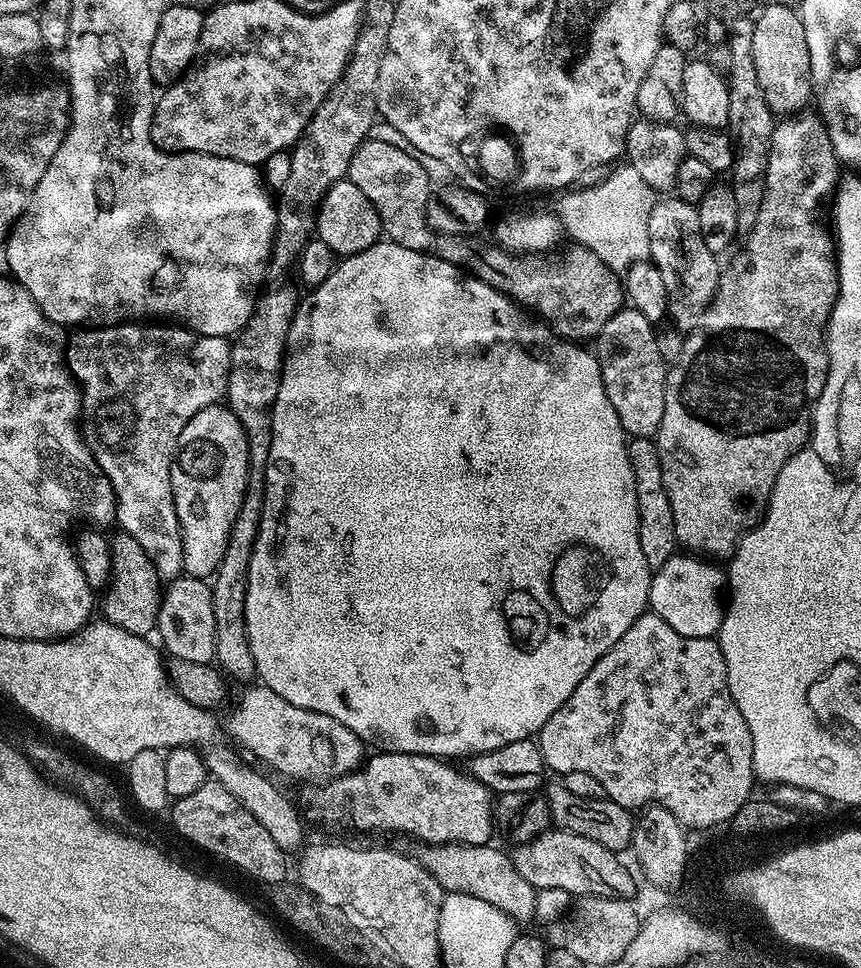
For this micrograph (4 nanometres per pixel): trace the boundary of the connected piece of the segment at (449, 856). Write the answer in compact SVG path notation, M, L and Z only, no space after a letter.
M434 844L421 847L418 859L420 865L438 881L445 893L461 892L467 896L482 898L482 902L490 902L490 906L498 906L498 910L505 912L511 920L523 922L523 920L529 919L531 921L536 914L537 889L533 888L530 882L526 882L526 878L522 878L522 874L518 874L518 870L514 870L511 857L506 852L504 854L492 847L488 844Z

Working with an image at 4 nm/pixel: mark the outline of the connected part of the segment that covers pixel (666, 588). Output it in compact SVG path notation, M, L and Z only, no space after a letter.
M677 554L671 556L663 566L655 569L652 575L651 589L648 592L649 607L656 616L662 618L668 626L676 630L678 634L682 634L683 637L711 639L719 633L724 617L722 595L725 586L726 574L719 565L690 554Z

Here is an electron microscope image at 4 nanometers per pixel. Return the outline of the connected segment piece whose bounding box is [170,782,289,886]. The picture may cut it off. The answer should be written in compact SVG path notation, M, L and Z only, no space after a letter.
M220 783L203 784L194 790L194 794L179 797L171 805L171 812L177 834L182 839L189 840L194 847L229 860L234 867L261 880L264 886L282 884L289 879L289 857L278 846L278 842L270 838L270 833L263 828L262 822L258 822L258 818L254 818L254 814L250 814L250 810L246 810L246 806L242 806L238 798L234 798L234 794L230 794L230 790L226 790Z

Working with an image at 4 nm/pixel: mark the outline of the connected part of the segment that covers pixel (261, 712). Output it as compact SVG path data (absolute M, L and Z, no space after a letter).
M255 687L246 689L240 701L233 706L228 716L228 732L250 755L257 756L261 765L269 764L274 771L293 776L296 780L327 782L345 776L364 763L364 741L346 730L342 722L330 718L330 714L290 706L290 702L286 702L286 698L278 698L274 690Z

